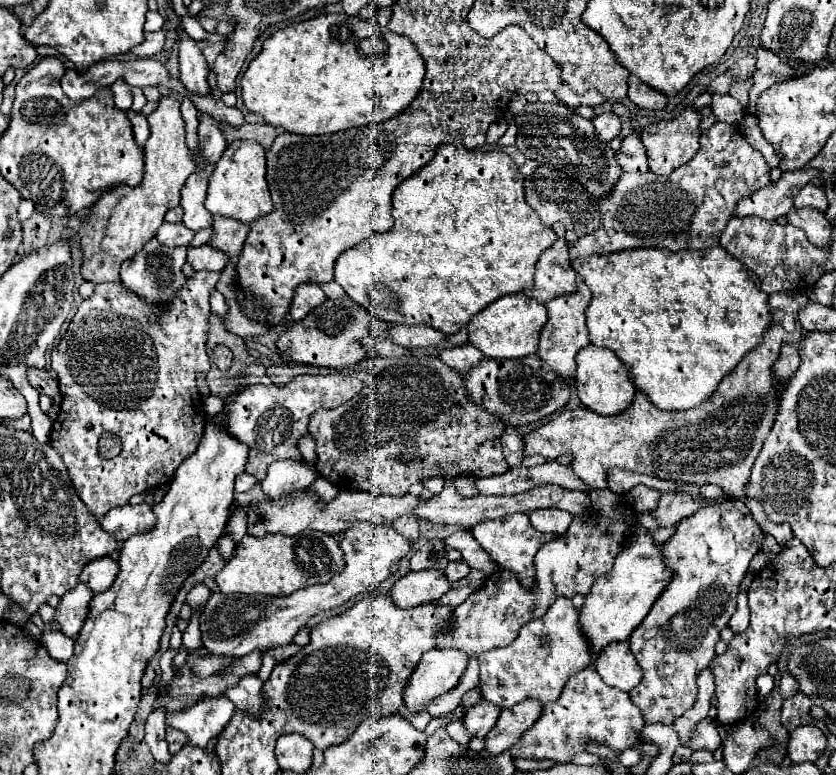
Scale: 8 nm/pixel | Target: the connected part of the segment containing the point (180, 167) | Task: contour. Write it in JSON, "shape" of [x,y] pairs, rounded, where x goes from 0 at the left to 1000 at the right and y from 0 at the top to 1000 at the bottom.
{"shape":[[[194,126],[187,145],[177,147],[179,178],[172,186],[175,225],[167,240],[141,240],[127,250],[105,271],[96,274],[100,289],[93,297],[93,312],[98,323],[96,354],[100,361],[144,364],[141,348],[148,335],[160,333],[177,310],[184,307],[189,292],[196,286],[196,276],[215,263],[215,245],[222,230],[234,219],[230,199],[222,188],[220,155],[208,126]]]}

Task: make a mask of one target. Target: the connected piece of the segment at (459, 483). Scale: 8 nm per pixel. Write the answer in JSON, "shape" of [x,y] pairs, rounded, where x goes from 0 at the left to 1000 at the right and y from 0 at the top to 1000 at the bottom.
{"shape":[[[548,614],[548,617],[543,619],[543,630],[545,630],[545,635],[548,635],[553,643],[572,640],[572,632],[569,632],[569,627],[567,627],[567,617]]]}

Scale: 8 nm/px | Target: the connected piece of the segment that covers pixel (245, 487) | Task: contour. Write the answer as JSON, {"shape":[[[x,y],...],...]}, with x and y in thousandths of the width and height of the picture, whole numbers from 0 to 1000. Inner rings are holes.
{"shape":[[[287,609],[282,614],[282,635],[297,635],[304,625],[306,625],[306,619],[299,612],[294,612],[294,609]]]}

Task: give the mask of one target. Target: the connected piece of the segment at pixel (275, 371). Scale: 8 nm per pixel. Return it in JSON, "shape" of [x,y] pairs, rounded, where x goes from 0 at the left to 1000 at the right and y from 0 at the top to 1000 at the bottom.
{"shape":[[[337,470],[337,472],[321,472],[318,485],[323,485],[325,495],[340,498],[347,495],[359,483],[397,483],[397,475],[373,475],[373,472],[354,472],[354,470]]]}

